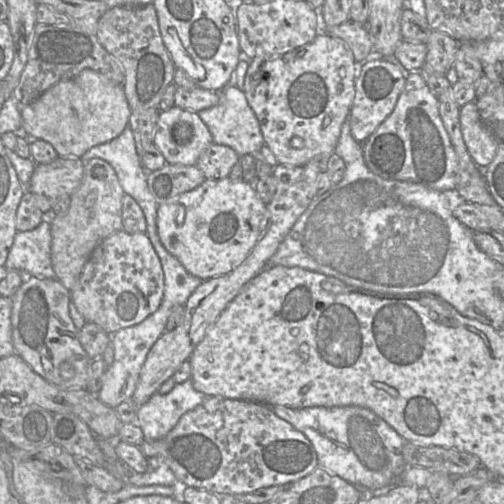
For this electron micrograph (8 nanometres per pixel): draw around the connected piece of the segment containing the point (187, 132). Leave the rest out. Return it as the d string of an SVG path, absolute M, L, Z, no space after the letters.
M173 106L167 111L160 111L153 143L163 154L166 164L193 166L213 139L198 113Z

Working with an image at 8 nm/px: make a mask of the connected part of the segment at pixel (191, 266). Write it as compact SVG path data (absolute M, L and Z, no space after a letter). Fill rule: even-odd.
M205 179L191 191L159 204L157 207L157 232L165 249L184 266L188 273L202 281L226 275L240 265L255 246L266 210L258 197L254 184L244 180Z

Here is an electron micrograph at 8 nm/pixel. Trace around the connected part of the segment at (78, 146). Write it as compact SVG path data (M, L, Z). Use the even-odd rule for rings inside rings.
M91 69L60 81L21 111L22 130L51 144L60 157L81 157L94 146L118 137L129 126L131 108L124 87Z

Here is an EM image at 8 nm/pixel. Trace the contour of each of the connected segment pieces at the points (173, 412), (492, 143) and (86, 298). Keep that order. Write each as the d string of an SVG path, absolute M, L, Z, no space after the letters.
M191 378L176 384L168 394L152 395L137 408L136 423L141 428L145 441L165 437L184 414L208 398L206 394L195 390Z
M475 102L460 108L462 136L472 160L486 168L494 159L500 140L482 122Z
M122 229L94 249L70 296L87 322L96 323L111 335L153 314L162 302L163 293L164 273L149 237L145 232L128 233Z

